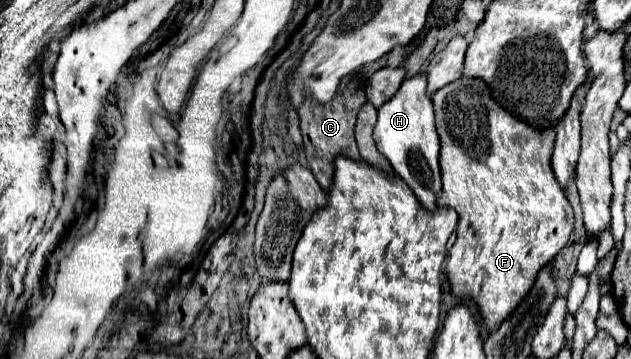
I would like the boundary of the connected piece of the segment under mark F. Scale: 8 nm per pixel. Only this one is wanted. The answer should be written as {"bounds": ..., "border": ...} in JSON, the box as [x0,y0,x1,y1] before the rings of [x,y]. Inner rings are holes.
{"bounds":[433,78,573,328],"border":[[[459,78],[437,90],[433,96],[437,132],[441,138],[441,182],[443,190],[437,206],[453,208],[459,214],[457,242],[453,244],[445,272],[455,296],[469,296],[477,302],[487,328],[505,320],[533,286],[537,272],[569,242],[573,230],[573,210],[551,170],[555,126],[531,128],[493,100],[487,84],[477,78]]]}

